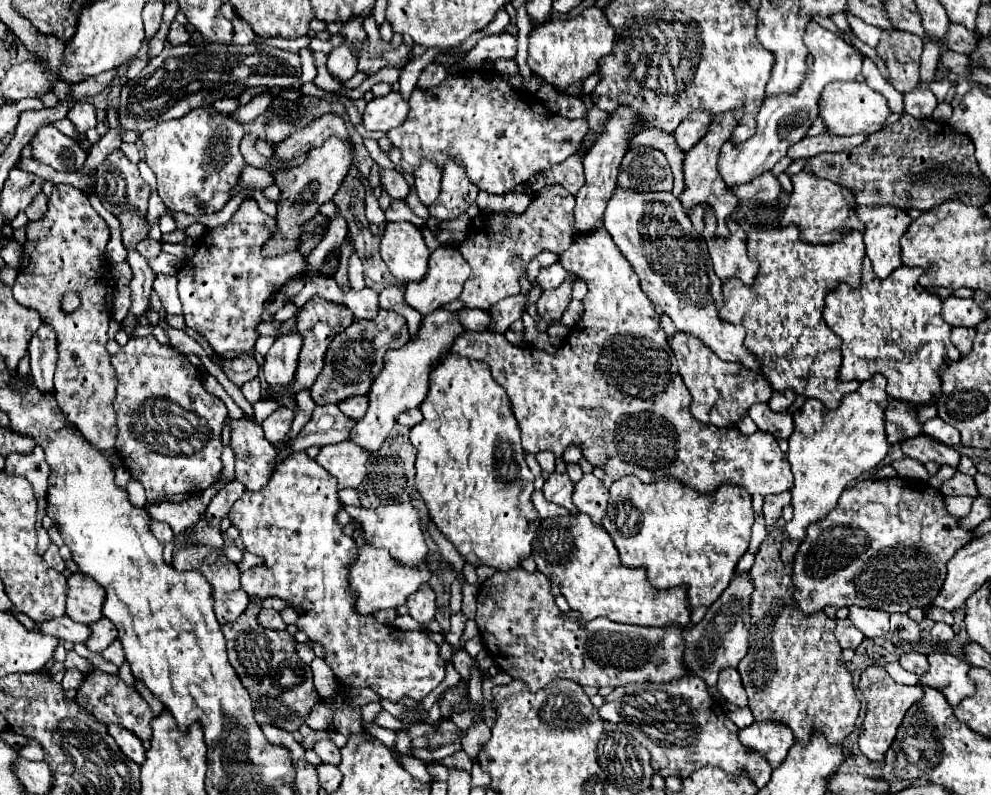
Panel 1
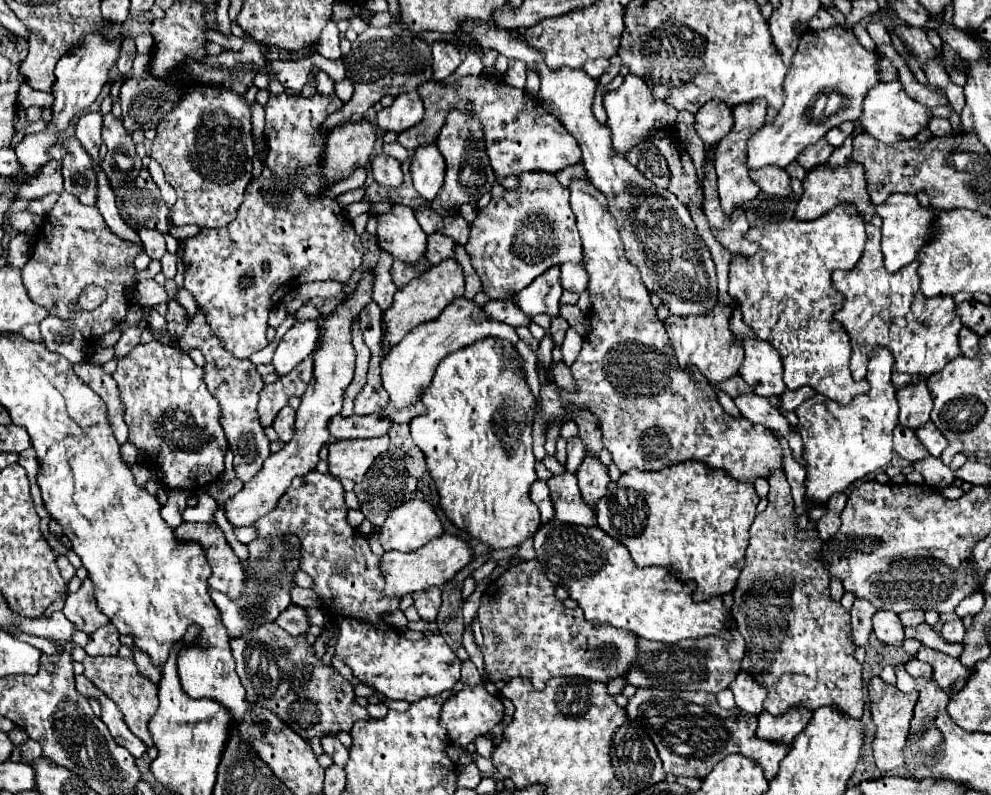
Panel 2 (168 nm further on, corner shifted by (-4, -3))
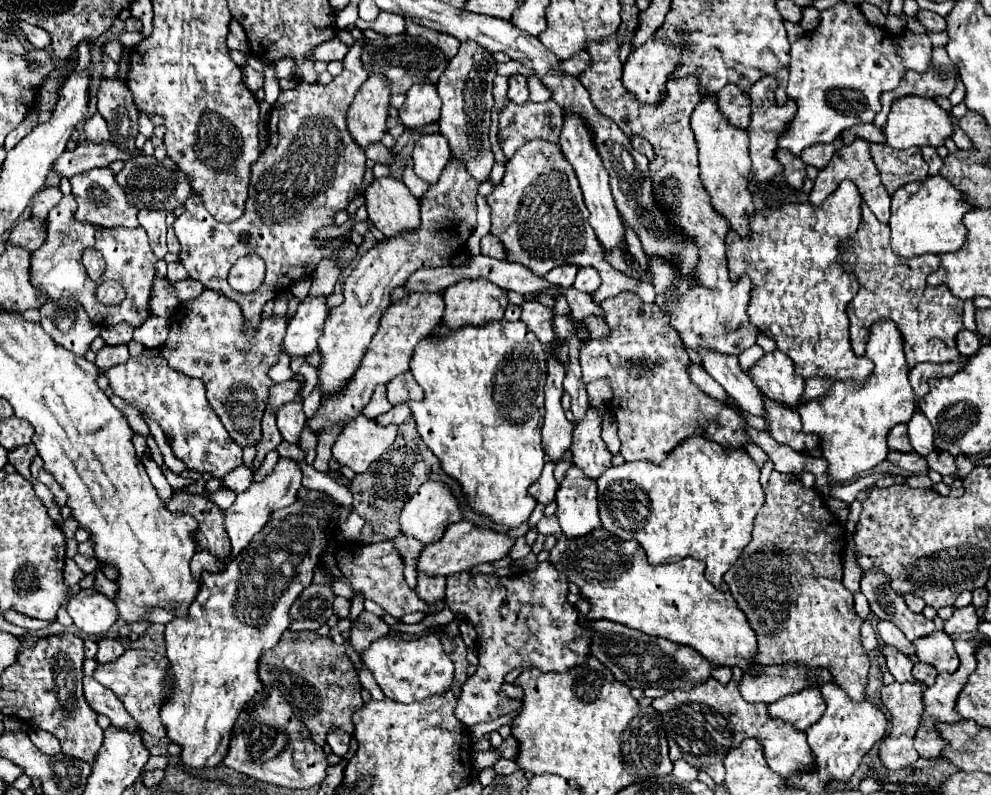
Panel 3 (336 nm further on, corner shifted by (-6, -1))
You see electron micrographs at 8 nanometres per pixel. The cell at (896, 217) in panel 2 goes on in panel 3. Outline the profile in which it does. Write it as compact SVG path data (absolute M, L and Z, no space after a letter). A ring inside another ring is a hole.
M942 176L926 178L924 182L904 184L892 194L890 214L890 248L896 256L914 258L922 254L956 252L964 244L962 216L972 210L960 192Z

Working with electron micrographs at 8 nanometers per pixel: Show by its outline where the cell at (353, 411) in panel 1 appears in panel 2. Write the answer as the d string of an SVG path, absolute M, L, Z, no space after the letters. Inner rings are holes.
M368 370L368 384L362 388L362 392L356 396L354 414L374 414L388 406L388 394L382 386L382 378L378 370Z

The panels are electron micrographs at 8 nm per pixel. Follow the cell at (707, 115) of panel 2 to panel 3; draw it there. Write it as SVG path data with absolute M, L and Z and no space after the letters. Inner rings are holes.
M724 86L718 94L718 110L728 120L728 124L736 128L746 128L750 120L750 100L746 92L740 92L740 88Z

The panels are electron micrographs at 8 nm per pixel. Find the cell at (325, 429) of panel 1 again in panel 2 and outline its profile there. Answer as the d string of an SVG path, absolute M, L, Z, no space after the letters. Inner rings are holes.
M368 414L368 416L334 416L330 420L330 434L334 440L350 440L350 438L374 438L384 436L392 422L388 418L382 418L380 414Z

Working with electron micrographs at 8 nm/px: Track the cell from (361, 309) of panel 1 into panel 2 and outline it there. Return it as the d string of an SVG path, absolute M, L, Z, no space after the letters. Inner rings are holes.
M456 298L450 306L446 306L446 310L442 310L442 314L426 324L416 326L410 334L406 334L392 350L390 354L384 358L384 362L380 364L380 376L382 376L382 384L386 388L386 392L390 394L390 404L386 410L382 410L382 416L388 416L392 410L404 408L408 404L412 404L414 400L420 398L422 390L430 384L432 374L436 370L436 366L440 364L440 360L480 338L488 338L488 336L496 336L496 338L504 338L510 344L518 342L516 330L512 326L494 322L492 318L486 318L486 314L482 314L482 306L478 306L474 300L466 300Z

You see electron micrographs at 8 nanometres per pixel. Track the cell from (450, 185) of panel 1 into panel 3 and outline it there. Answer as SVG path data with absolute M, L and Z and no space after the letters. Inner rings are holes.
M460 44L458 54L448 62L436 88L442 98L442 114L438 120L440 134L448 140L452 158L460 160L466 172L476 182L486 182L494 166L494 154L490 144L490 114L494 106L492 80L496 76L496 62L490 52L484 52L478 44Z

